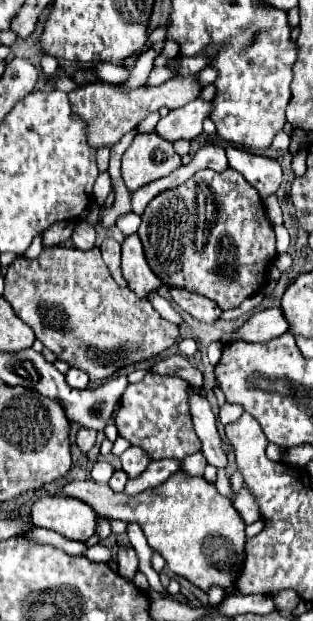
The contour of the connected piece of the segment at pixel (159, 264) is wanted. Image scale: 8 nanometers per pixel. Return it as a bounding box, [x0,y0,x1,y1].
[137,168,277,310]

